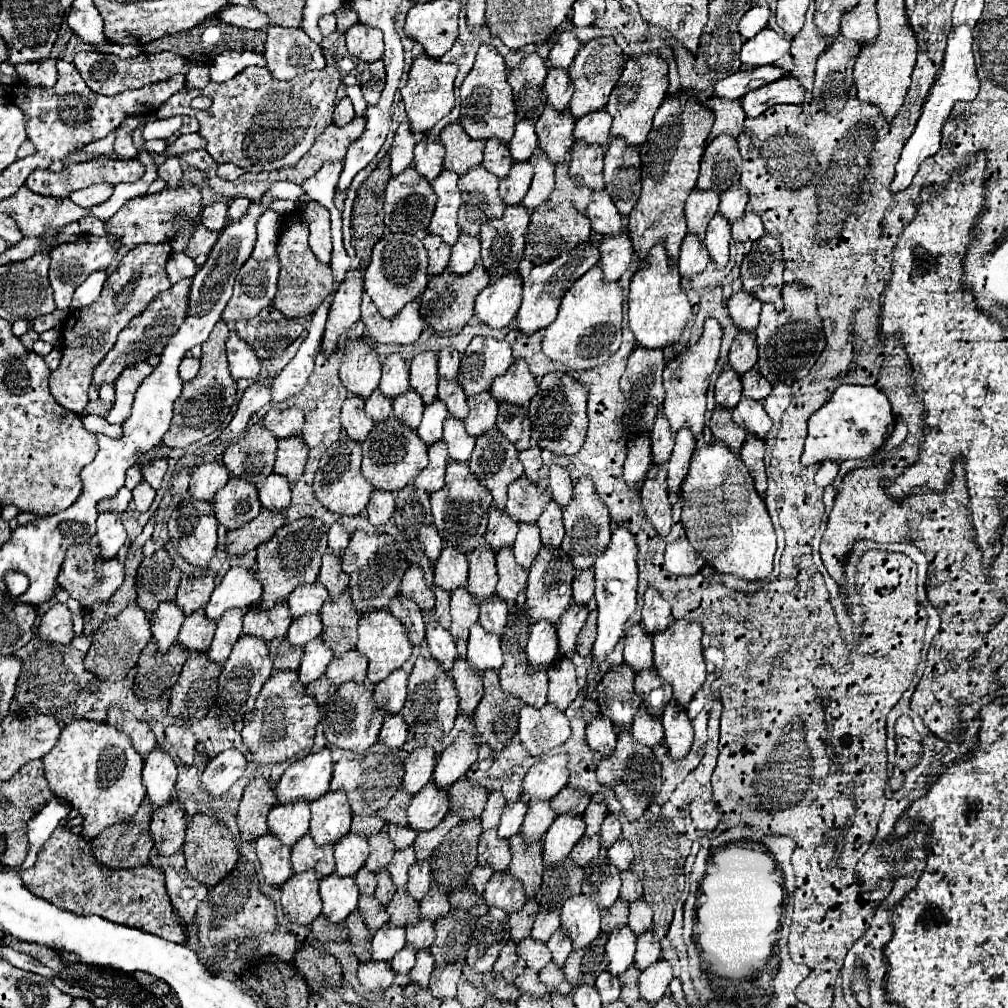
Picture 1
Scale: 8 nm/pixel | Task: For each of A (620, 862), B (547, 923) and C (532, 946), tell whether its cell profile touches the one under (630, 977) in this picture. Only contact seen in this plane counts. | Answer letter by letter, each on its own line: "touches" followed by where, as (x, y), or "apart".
A: apart
B: apart
C: apart

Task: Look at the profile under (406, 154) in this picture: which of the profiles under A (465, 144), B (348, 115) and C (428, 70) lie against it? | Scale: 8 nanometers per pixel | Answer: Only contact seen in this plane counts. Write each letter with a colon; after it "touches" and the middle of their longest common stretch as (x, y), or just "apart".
A: apart
B: apart
C: touches (410, 128)

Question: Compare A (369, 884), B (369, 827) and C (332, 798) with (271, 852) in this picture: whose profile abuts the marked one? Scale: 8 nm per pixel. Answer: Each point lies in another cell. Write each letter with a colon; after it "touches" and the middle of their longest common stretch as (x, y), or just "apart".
A: apart
B: apart
C: apart

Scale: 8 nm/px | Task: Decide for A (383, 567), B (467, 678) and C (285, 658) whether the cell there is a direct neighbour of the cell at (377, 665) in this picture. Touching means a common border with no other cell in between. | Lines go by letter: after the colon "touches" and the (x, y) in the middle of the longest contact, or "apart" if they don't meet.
A: touches (372, 611)
B: apart
C: apart

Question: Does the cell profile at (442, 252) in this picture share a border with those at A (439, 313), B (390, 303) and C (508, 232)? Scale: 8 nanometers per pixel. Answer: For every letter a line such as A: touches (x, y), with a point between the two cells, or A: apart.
A: touches (440, 273)
B: touches (427, 257)
C: apart

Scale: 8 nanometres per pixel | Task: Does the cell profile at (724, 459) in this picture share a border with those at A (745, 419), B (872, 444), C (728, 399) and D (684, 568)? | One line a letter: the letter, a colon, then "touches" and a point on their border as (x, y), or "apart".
A: apart
B: apart
C: apart
D: touches (694, 548)

